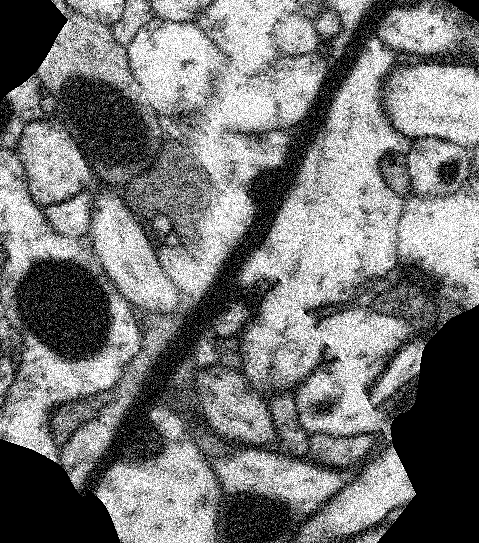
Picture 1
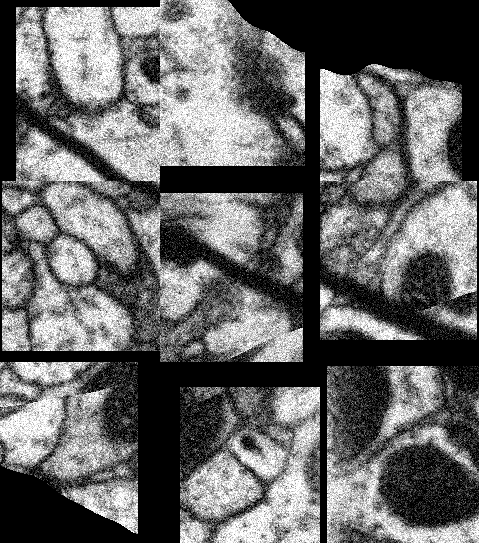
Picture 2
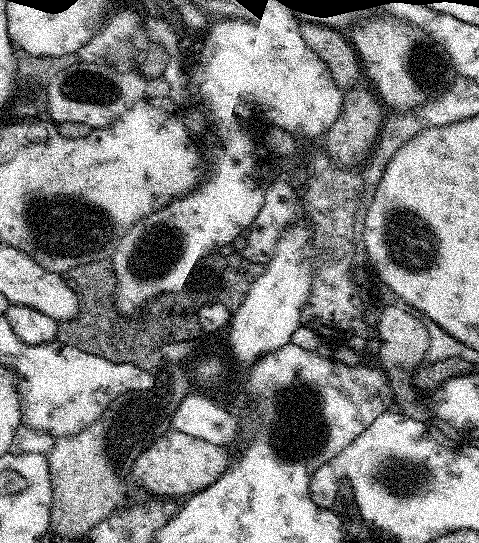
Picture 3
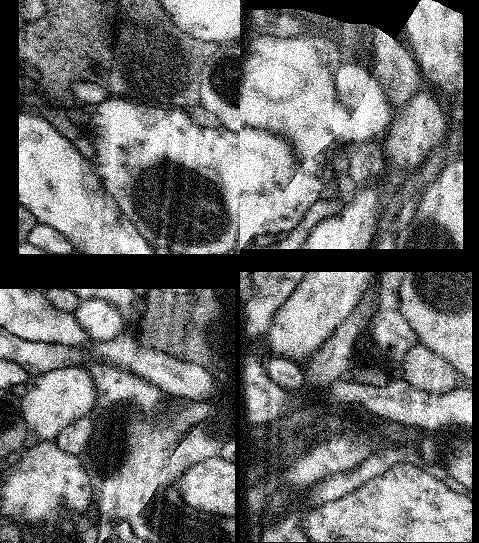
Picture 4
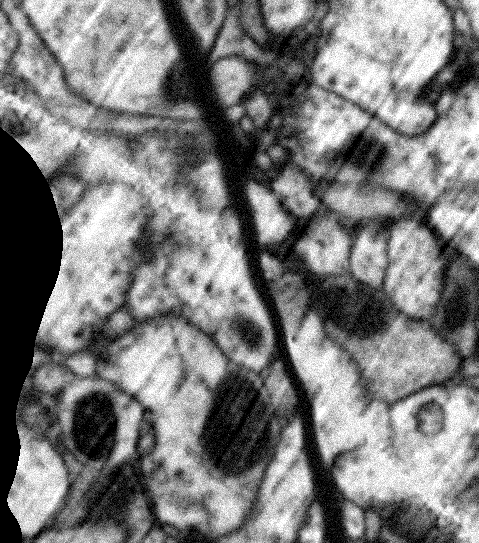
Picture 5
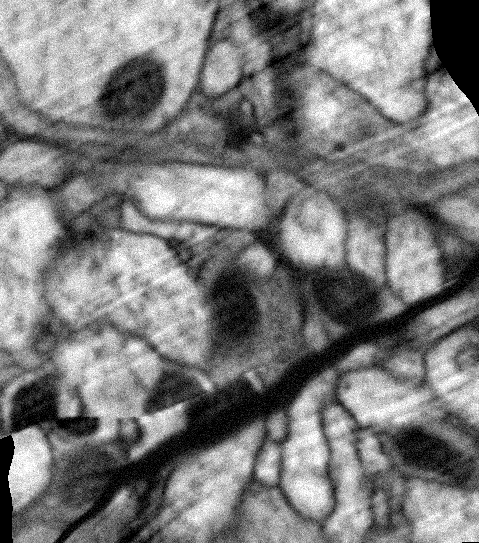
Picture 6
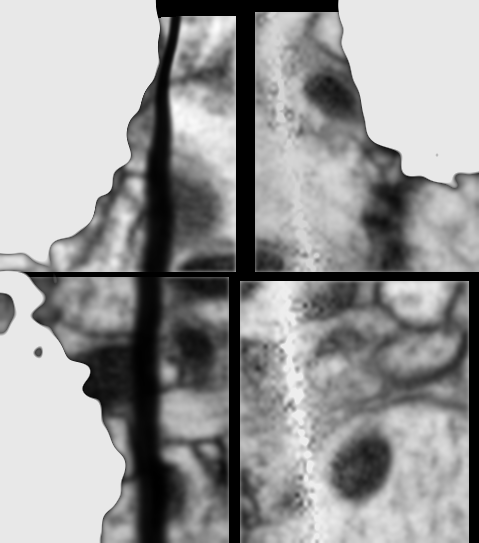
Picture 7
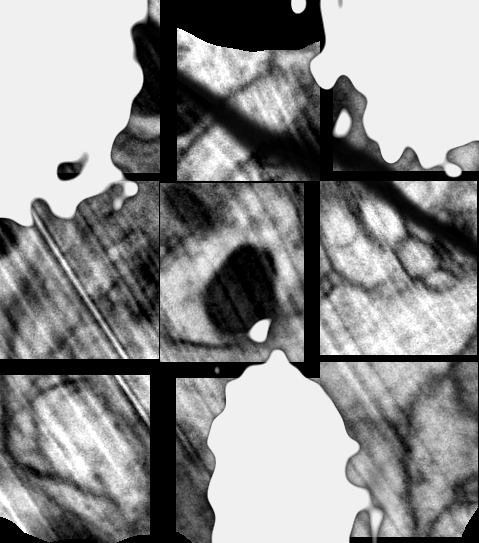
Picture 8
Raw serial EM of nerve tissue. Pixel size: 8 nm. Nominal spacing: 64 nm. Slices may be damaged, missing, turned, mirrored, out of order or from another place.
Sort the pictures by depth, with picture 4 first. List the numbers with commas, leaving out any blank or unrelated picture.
4, 6, 5, 3, 7, 2, 8, 1

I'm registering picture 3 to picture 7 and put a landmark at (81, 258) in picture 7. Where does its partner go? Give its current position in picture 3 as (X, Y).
(10, 392)

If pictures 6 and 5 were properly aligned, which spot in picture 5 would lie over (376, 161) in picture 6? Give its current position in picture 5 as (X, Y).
(386, 177)

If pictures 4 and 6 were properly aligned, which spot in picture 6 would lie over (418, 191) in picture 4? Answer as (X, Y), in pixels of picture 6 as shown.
(75, 136)

